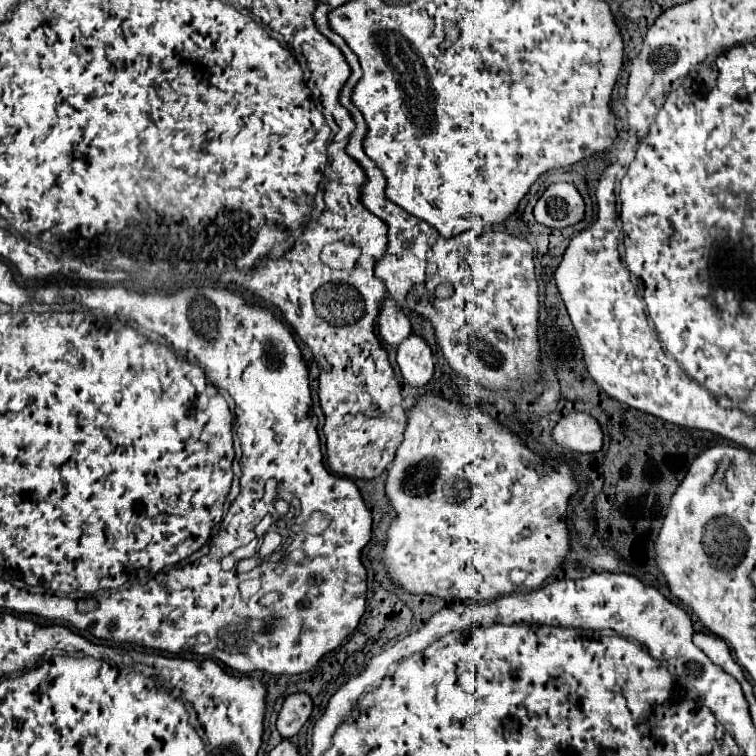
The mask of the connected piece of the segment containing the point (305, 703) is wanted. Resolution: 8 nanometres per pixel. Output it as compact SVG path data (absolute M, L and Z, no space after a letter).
M294 693L284 699L284 705L276 719L276 729L284 739L294 737L312 713L312 699L306 693Z

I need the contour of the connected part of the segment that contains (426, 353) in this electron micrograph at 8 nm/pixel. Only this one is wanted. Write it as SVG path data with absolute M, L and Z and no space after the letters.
M410 335L404 343L398 345L398 365L404 383L410 387L424 387L434 375L432 351L426 341L416 335Z

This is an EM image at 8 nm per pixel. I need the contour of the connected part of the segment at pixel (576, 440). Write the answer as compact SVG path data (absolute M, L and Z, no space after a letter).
M570 413L560 419L552 431L552 439L558 447L576 453L596 453L602 449L602 429L586 413Z

